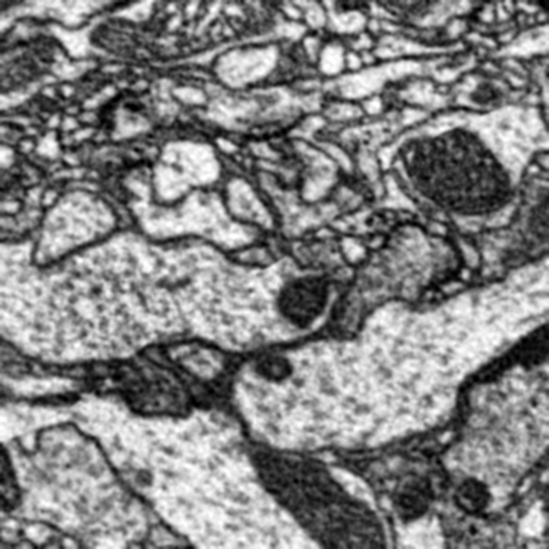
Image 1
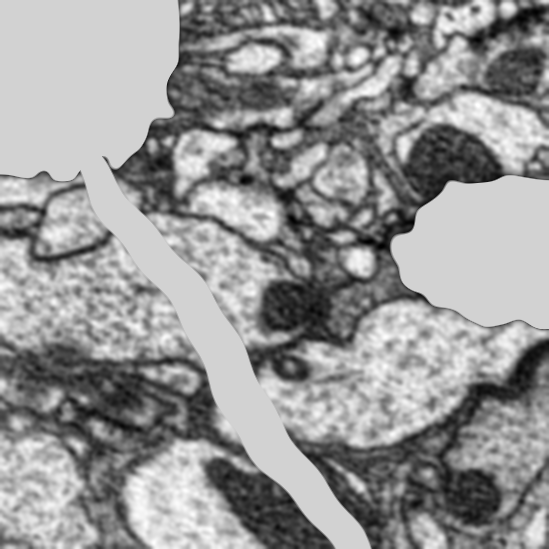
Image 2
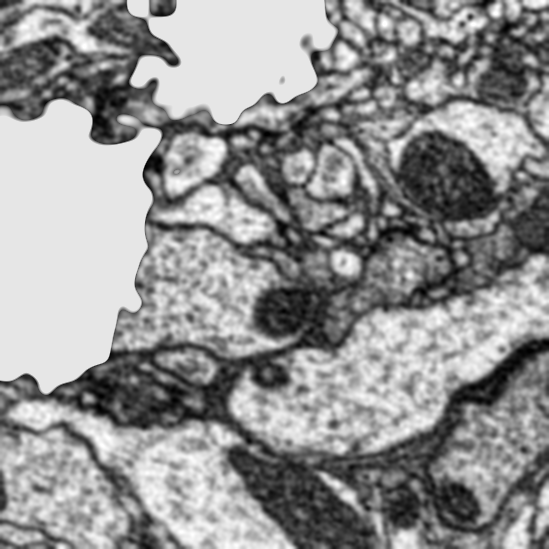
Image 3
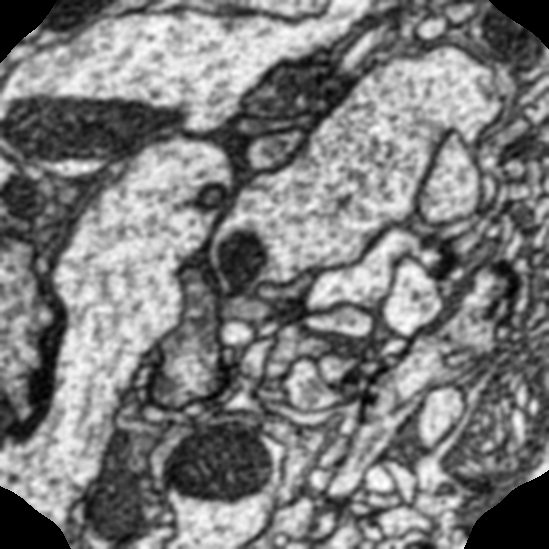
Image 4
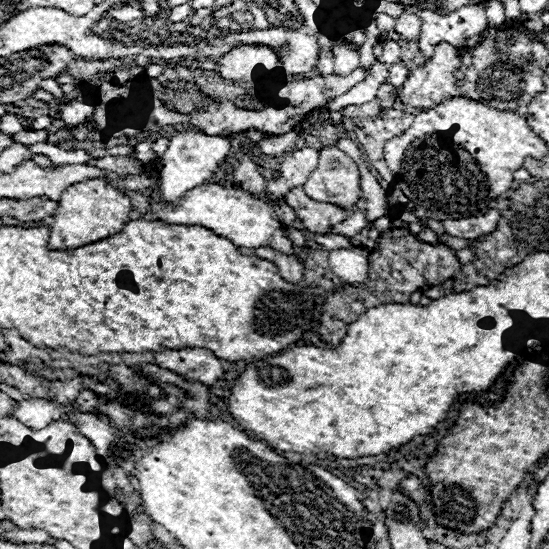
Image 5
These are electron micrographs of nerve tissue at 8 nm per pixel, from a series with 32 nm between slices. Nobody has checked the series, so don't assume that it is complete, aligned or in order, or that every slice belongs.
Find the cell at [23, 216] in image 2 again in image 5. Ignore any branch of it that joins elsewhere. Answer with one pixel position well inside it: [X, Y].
[37, 210]

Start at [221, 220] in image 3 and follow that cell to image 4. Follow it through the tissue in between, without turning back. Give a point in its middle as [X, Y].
[362, 285]

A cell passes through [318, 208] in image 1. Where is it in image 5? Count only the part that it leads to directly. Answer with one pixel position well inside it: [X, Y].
[319, 219]

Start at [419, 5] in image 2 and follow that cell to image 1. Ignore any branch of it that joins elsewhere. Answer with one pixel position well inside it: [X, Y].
[389, 47]

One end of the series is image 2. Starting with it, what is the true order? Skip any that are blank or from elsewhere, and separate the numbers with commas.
2, 5, 3, 4, 1

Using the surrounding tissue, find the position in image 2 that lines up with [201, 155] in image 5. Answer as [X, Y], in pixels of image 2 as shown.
[209, 150]

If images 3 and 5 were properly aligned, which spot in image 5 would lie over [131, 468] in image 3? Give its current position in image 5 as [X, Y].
[131, 468]

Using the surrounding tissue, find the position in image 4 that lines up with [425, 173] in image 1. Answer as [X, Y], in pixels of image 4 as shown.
[241, 440]

